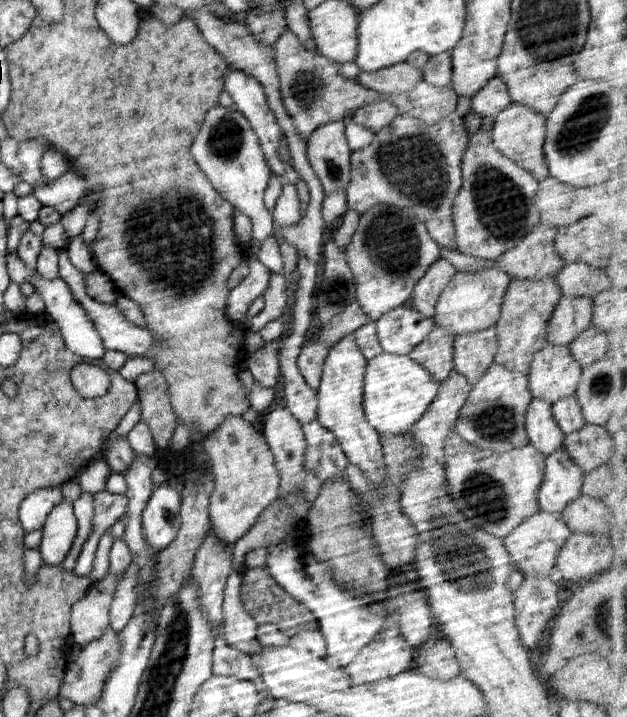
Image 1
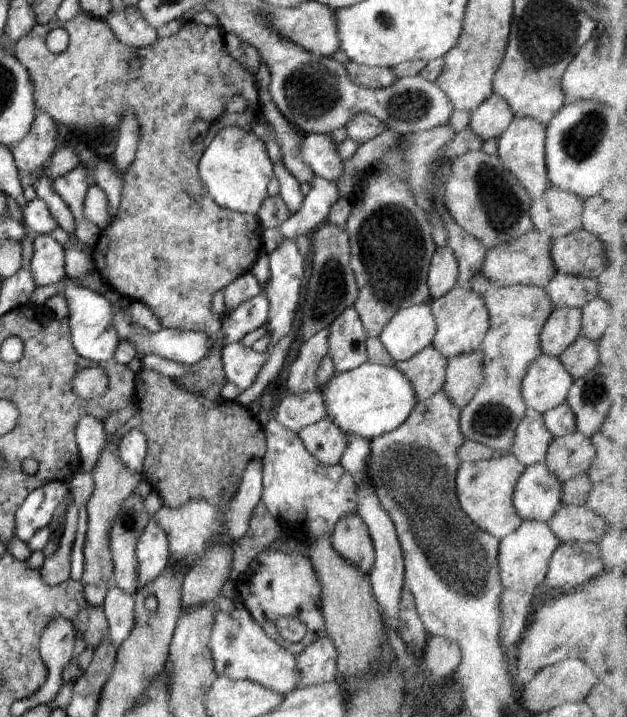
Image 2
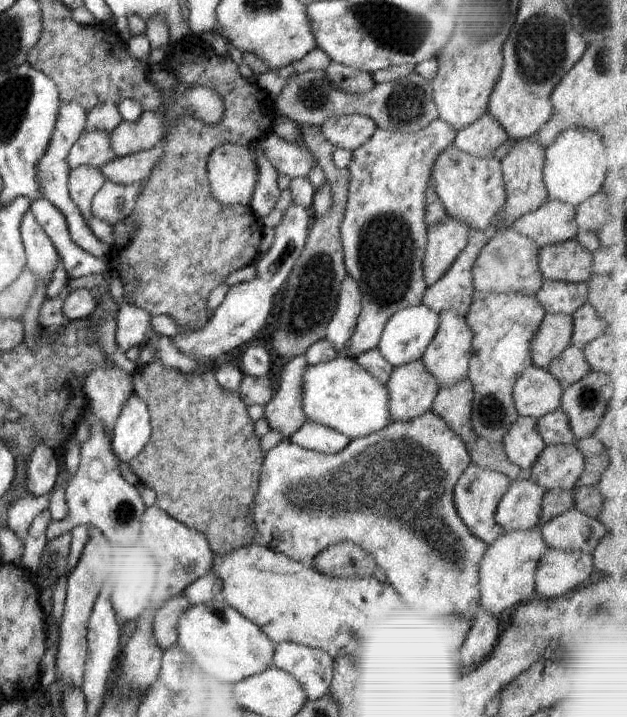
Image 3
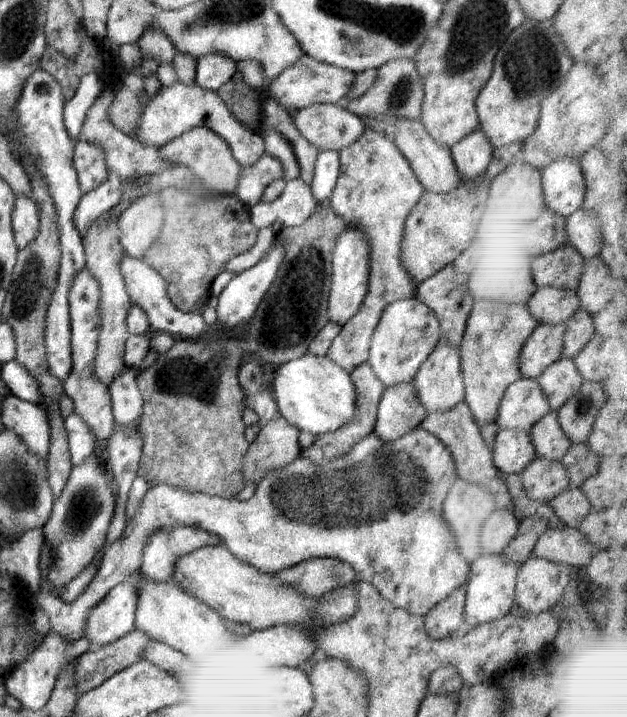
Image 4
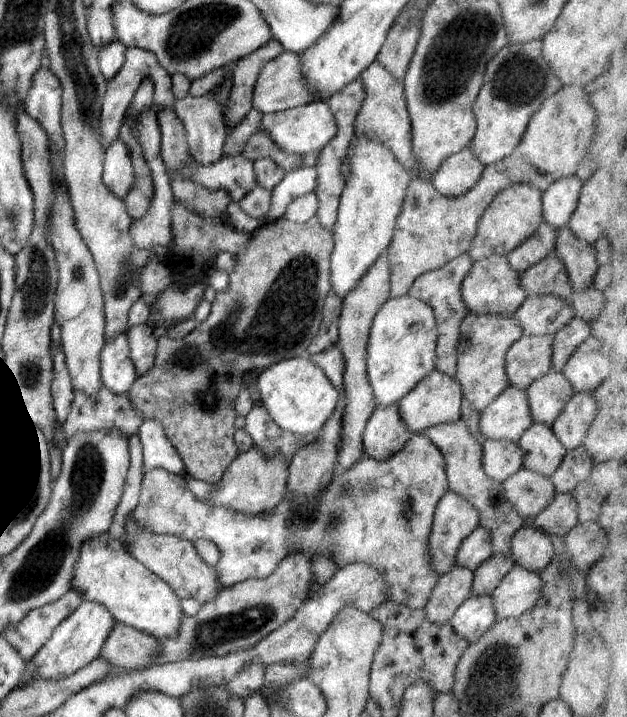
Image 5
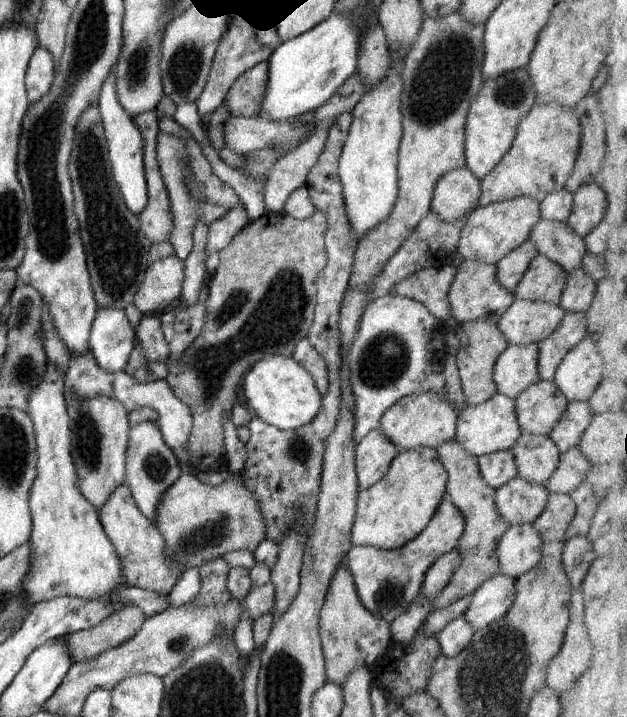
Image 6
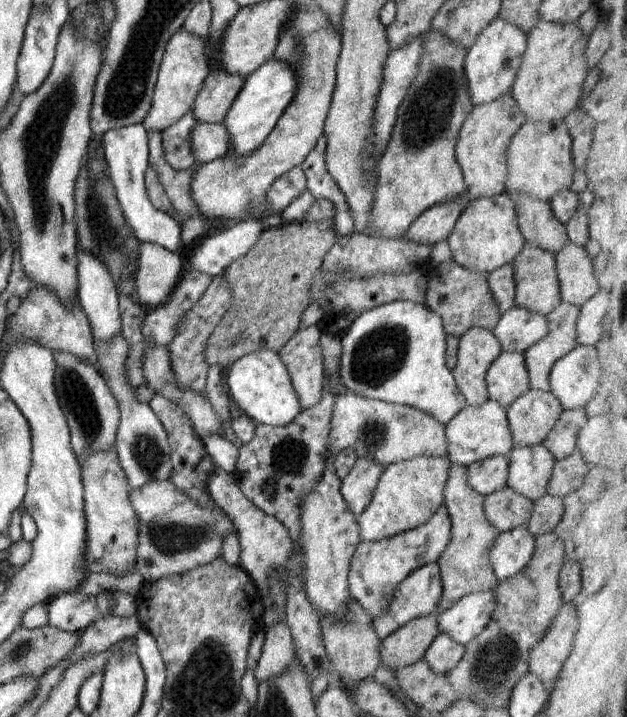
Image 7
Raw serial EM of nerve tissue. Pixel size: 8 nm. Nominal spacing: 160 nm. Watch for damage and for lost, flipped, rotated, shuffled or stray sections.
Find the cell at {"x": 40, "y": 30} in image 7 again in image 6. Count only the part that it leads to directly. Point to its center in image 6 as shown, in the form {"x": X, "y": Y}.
{"x": 39, "y": 76}

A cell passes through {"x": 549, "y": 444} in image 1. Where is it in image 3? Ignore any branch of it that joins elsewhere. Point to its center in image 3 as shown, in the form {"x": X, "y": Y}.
{"x": 523, "y": 445}

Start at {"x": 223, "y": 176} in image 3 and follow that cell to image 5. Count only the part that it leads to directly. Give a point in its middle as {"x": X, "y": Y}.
{"x": 202, "y": 117}

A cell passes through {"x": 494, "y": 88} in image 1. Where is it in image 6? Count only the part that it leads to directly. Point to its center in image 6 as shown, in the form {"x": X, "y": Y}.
{"x": 458, "y": 192}

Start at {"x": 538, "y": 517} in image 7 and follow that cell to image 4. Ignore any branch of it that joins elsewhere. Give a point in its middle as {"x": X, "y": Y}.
{"x": 572, "y": 507}

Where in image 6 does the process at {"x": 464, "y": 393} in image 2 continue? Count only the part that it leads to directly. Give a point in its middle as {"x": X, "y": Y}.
{"x": 484, "y": 527}

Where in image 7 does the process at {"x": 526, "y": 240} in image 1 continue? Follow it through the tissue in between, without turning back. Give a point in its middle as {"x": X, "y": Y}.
{"x": 462, "y": 298}

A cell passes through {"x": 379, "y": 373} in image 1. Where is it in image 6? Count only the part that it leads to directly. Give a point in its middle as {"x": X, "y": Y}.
{"x": 279, "y": 391}

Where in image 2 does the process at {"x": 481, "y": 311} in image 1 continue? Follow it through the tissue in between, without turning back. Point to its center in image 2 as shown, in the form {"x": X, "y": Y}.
{"x": 462, "y": 319}

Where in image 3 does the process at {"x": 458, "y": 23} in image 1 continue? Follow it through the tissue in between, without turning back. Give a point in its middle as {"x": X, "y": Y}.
{"x": 405, "y": 25}

